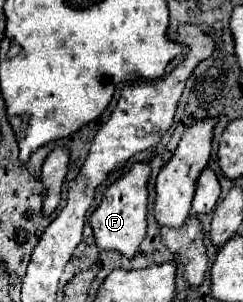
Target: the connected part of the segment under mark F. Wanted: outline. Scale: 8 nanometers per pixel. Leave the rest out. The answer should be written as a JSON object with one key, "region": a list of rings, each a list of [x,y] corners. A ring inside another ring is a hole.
{"region":[[[147,162],[135,164],[123,178],[115,180],[111,186],[105,188],[101,204],[95,208],[95,212],[89,218],[89,224],[93,228],[95,242],[101,250],[117,250],[127,258],[133,258],[139,250],[139,244],[145,238],[147,228],[147,180],[149,180],[151,168]]]}

